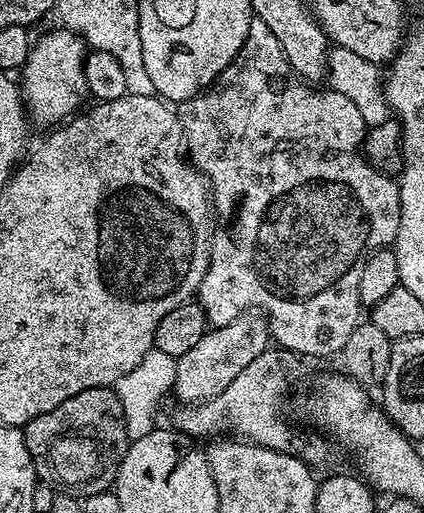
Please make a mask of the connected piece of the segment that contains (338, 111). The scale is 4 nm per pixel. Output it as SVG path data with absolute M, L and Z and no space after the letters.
M252 17L245 44L237 52L235 59L220 72L219 77L207 89L197 96L178 103L179 122L183 125L185 150L189 161L209 183L209 198L213 203L213 214L219 217L219 230L211 236L211 255L209 268L199 285L197 301L207 314L212 327L224 326L237 320L241 314L258 308L269 316L272 339L282 349L292 350L294 354L311 358L327 358L330 354L338 355L345 348L345 340L353 336L353 328L361 321L361 303L358 286L361 284L361 272L365 272L365 260L374 250L387 248L394 243L397 228L401 228L401 196L399 183L390 174L383 174L373 163L368 162L363 149L369 127L361 120L353 100L341 96L333 88L312 88L304 82L289 64L277 36L260 18Z

